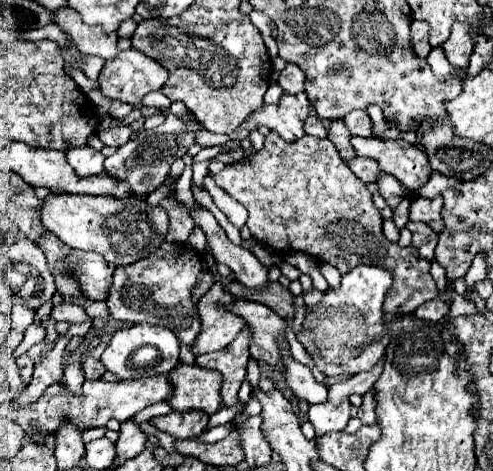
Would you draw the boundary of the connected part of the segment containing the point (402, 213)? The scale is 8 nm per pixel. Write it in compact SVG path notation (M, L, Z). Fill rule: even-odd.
M403 197L403 199L401 199L401 203L393 209L393 221L395 221L397 229L403 229L403 227L405 227L405 223L409 221L409 217L407 217L409 205L411 205L411 199L409 199L409 197Z

